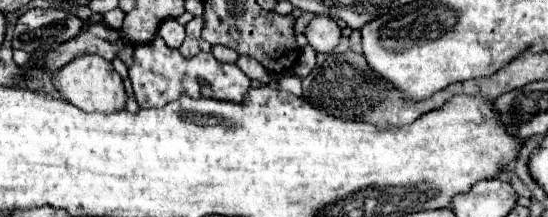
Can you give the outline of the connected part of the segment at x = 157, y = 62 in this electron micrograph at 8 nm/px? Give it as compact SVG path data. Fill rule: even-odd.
M158 36L152 42L134 48L134 64L128 68L128 76L140 108L162 108L182 94L190 98L214 98L240 104L244 94L250 90L248 76L240 72L236 64L218 62L212 54L206 52L200 52L194 58L184 58L178 50L168 48Z

